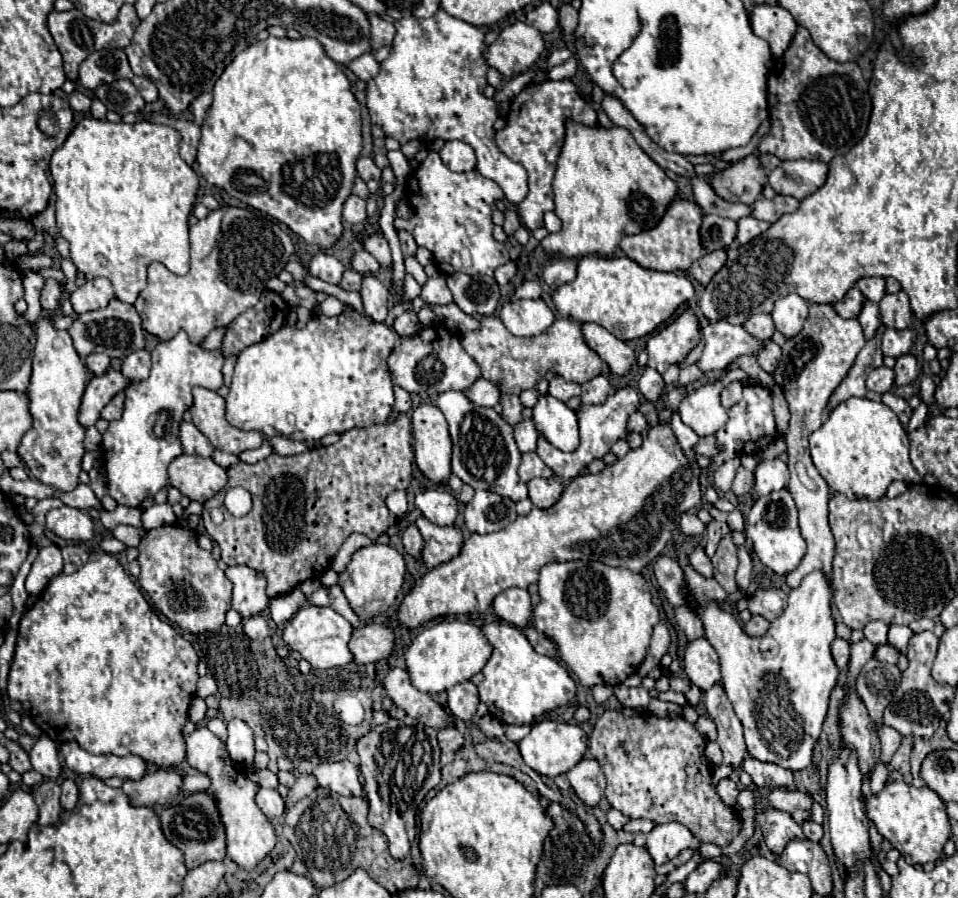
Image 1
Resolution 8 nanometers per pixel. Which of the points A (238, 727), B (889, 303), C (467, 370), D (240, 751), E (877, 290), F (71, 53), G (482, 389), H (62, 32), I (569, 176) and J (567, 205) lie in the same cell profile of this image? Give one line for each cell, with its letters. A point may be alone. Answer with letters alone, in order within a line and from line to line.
A D
B
C
E
F H
G
I J

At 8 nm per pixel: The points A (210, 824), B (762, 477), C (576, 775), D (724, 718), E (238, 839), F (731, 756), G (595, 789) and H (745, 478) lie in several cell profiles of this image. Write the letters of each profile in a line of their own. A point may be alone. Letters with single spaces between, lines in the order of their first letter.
A
B
C G
D F
E
H

